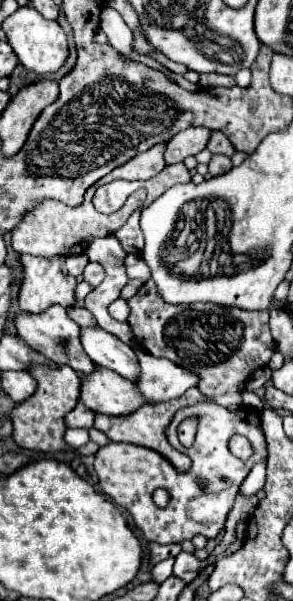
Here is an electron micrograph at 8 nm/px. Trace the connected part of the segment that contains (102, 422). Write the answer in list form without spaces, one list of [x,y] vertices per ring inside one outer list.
[[[196,387],[188,389],[182,397],[176,397],[176,399],[170,399],[170,401],[164,401],[164,403],[156,403],[156,405],[144,405],[144,409],[140,409],[140,413],[132,413],[132,417],[100,417],[100,413],[96,415],[96,423],[94,427],[102,433],[106,433],[106,437],[114,443],[130,443],[130,445],[140,445],[140,447],[148,447],[156,453],[160,453],[164,459],[168,459],[174,469],[178,473],[184,473],[188,467],[190,467],[190,459],[182,453],[178,453],[166,439],[166,429],[170,425],[170,421],[174,419],[176,411],[182,409],[182,407],[190,407],[190,405],[196,405],[200,401],[212,401],[218,405],[221,405],[228,409],[228,411],[238,411],[242,407],[242,395],[240,393],[226,393],[221,396],[206,396],[202,395]]]

